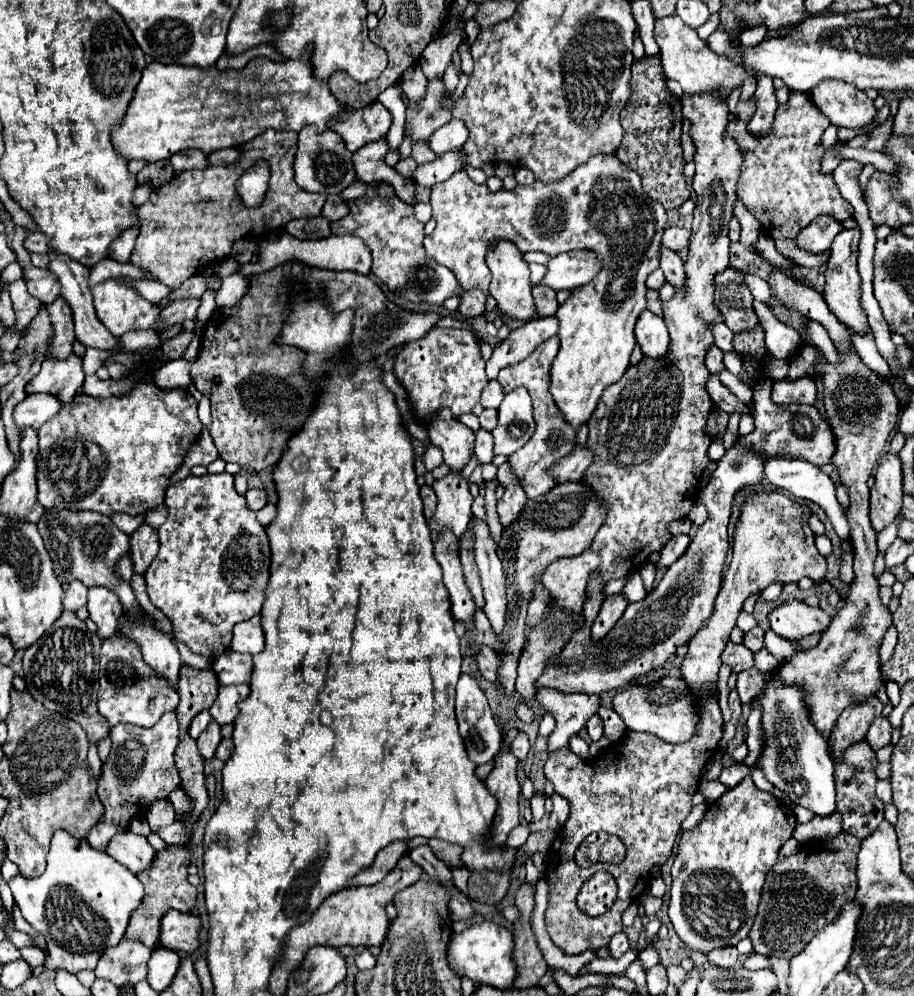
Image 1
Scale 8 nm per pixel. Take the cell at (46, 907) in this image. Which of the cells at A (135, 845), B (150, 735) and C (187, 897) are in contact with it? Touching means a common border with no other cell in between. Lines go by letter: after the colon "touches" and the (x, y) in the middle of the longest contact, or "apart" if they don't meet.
A: touches (120, 863)
B: touches (93, 846)
C: touches (138, 906)

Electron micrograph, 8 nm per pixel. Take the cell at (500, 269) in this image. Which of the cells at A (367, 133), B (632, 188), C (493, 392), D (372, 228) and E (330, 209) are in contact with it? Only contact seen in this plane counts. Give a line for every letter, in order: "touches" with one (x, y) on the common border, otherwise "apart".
A: apart
B: touches (486, 262)
C: apart
D: apart
E: apart

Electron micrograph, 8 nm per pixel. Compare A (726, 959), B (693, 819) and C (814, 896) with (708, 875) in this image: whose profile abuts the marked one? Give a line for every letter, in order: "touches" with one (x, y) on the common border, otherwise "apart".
A: touches (720, 947)
B: touches (699, 821)
C: touches (760, 897)

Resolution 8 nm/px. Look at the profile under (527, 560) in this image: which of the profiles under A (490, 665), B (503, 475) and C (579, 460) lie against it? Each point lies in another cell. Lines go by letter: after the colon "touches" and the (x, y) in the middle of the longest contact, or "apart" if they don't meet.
A: touches (498, 667)
B: touches (518, 514)
C: touches (567, 482)

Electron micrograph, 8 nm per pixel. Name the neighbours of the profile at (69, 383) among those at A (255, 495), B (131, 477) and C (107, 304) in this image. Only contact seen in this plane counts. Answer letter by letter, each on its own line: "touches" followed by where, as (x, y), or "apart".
A: apart
B: touches (73, 399)
C: apart

